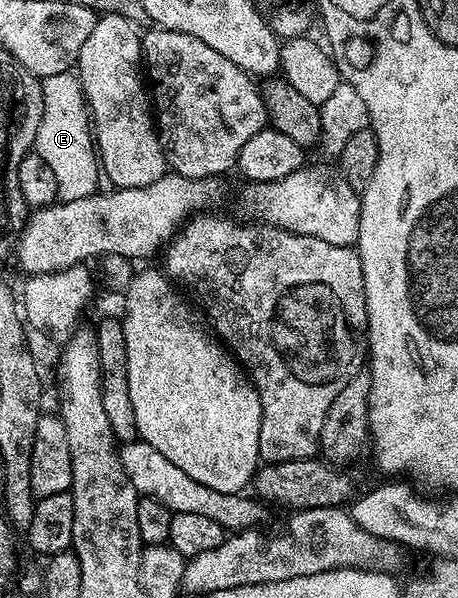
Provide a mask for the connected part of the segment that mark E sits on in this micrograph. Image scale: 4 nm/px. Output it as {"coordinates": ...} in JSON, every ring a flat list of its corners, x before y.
{"coordinates":[[72,71,63,74,51,74,41,80,41,93,43,94,43,118,39,122,37,139,35,141,35,152,47,162,51,168,51,174,55,174,57,190,63,190,65,195,60,198,62,201,83,198,81,192,69,192,69,188,85,188,88,196,98,191,97,176,93,171,98,171,99,160,95,155,95,137,91,131,91,117,85,103,85,92,81,89,80,79]]}

